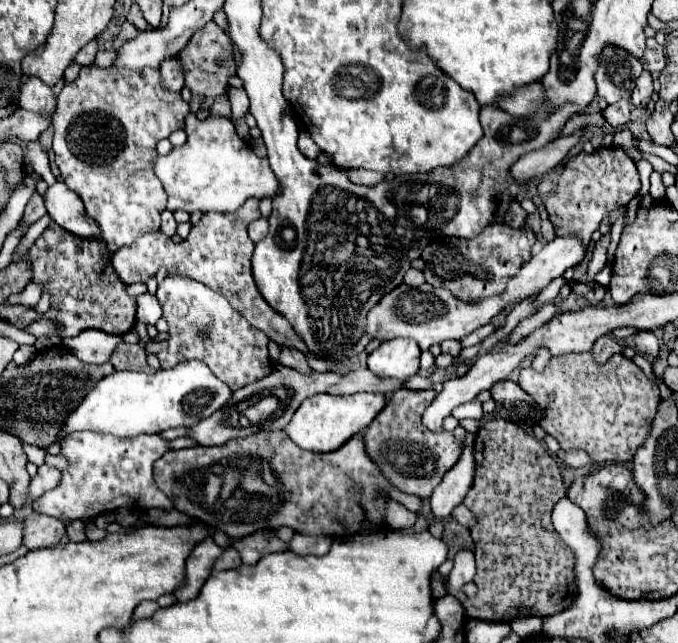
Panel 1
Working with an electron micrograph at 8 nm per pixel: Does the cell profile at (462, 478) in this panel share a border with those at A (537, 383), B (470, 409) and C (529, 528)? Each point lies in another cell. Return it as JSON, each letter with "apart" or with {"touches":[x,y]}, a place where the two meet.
{"A":"apart","B":"apart","C":{"touches":[474,475]}}

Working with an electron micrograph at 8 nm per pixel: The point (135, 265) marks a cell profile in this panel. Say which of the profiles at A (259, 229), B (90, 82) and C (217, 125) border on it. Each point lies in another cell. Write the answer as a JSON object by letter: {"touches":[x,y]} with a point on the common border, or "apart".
{"A":{"touches":[247,229]},"B":{"touches":[134,240]},"C":{"touches":[235,209]}}

